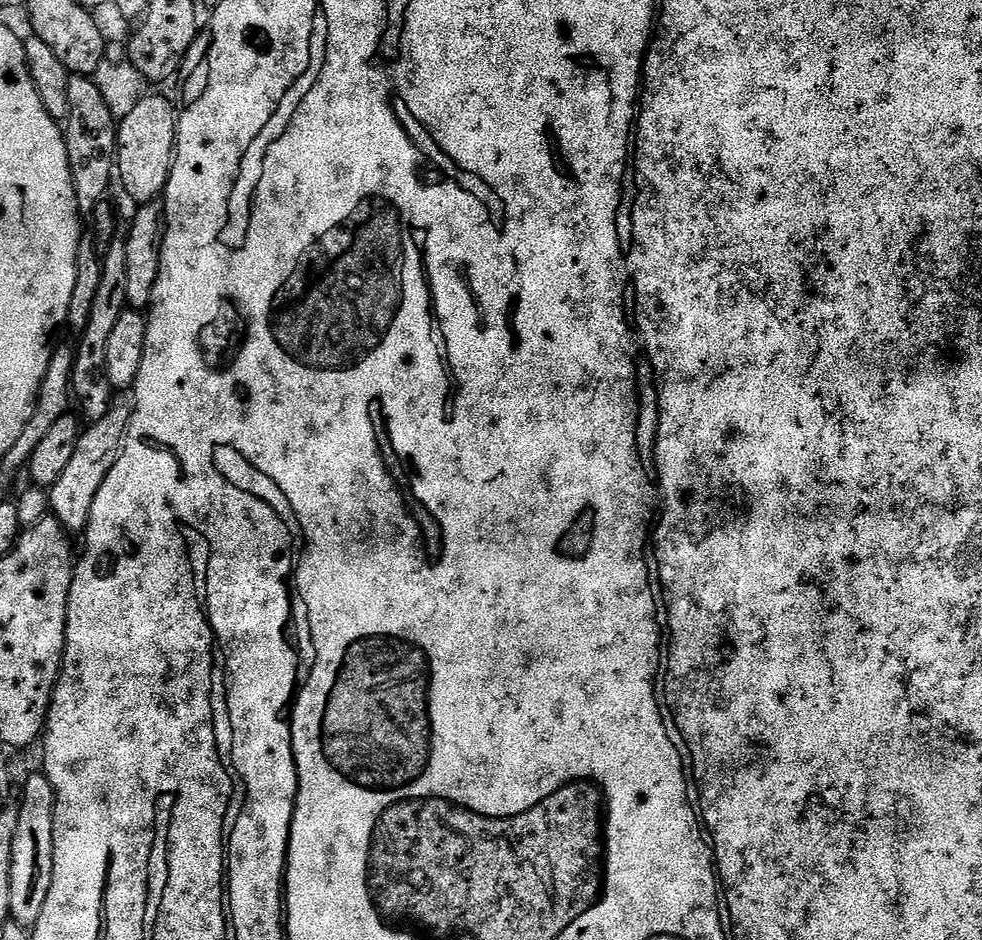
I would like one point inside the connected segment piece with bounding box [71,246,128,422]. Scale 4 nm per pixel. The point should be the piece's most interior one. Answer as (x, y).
(90, 387)

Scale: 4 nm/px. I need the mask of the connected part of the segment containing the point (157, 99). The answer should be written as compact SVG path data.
M144 94L141 96L140 101L137 102L137 105L134 106L134 110L131 110L130 113L126 114L125 117L122 117L118 120L118 127L116 129L116 154L114 157L114 172L118 177L118 184L124 187L124 192L133 200L133 205L143 206L145 204L151 204L163 193L166 182L170 178L170 170L172 169L172 158L176 151L176 117L178 115L177 109L172 109L172 104L164 96L149 96L149 94Z

